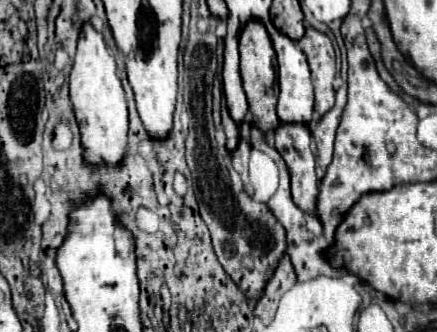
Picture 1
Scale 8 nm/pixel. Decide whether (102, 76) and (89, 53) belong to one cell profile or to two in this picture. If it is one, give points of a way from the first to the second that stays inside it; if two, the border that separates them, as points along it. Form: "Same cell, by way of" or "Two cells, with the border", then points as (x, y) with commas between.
Same cell, by way of (96, 65)

